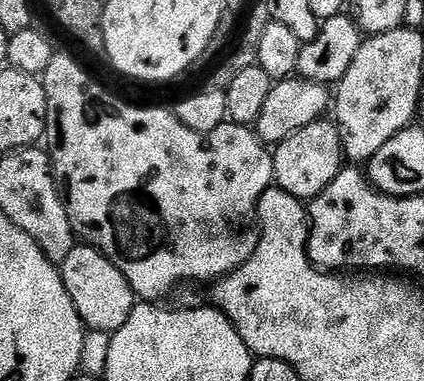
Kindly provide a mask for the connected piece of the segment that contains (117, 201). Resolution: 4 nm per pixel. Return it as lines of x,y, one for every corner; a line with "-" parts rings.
53,54
50,65
46,65
42,76
46,89
46,105
48,106
48,129
46,132
46,150
52,160
52,175
60,194
64,197
64,208
70,217
73,236
80,235
85,244
96,248
107,257
130,281
132,292
140,301
164,301
164,298
179,283
188,283
193,279
196,283
215,284
237,271
252,256
253,240
247,239
236,226
247,215
251,216
256,209
256,202
274,183
274,161
269,144
263,143
252,127
243,127
237,123
226,121
218,125
218,129
210,129
210,133
198,133
194,129
186,129
182,121
178,121
175,110
164,107
135,107
132,103
123,103
116,95
111,95
100,83
95,83
74,60
68,55

